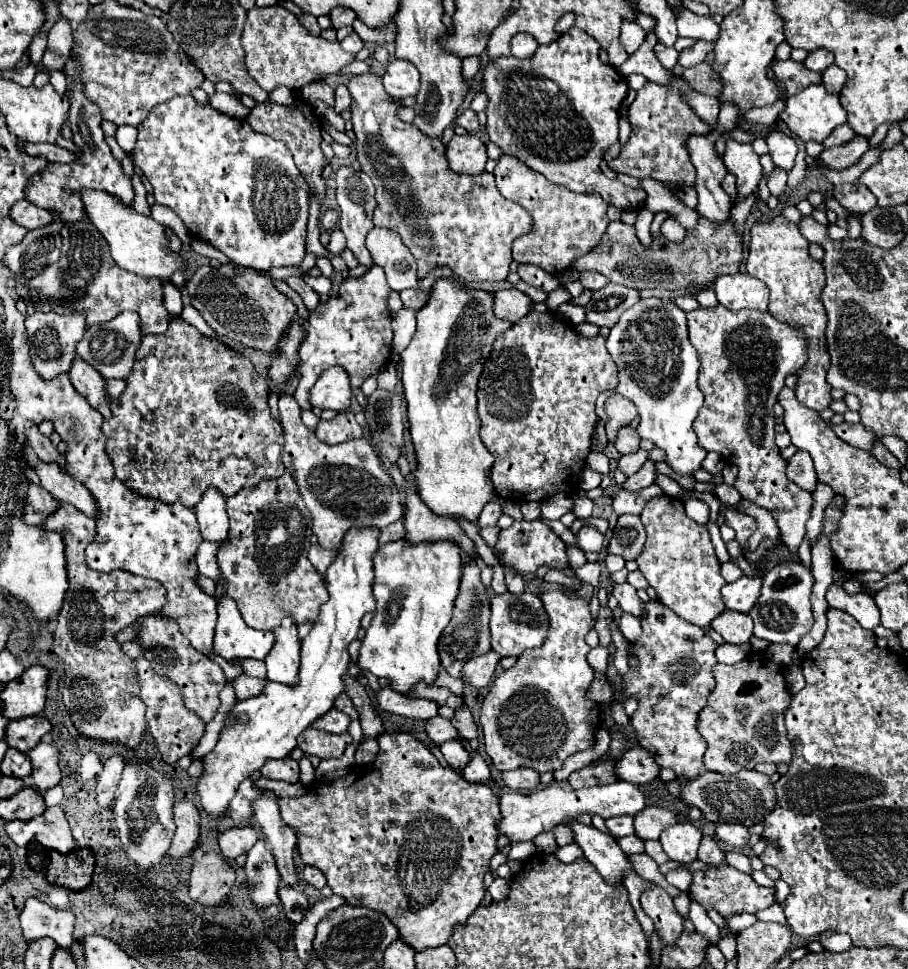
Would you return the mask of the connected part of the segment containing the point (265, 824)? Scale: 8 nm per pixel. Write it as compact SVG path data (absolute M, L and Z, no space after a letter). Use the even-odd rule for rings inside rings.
M266 790L254 802L254 820L260 824L260 828L266 836L266 842L272 848L272 854L276 858L282 880L294 888L302 888L298 884L298 874L296 874L296 866L292 860L296 838L294 838L294 832L280 818L278 796L274 796L272 792Z

